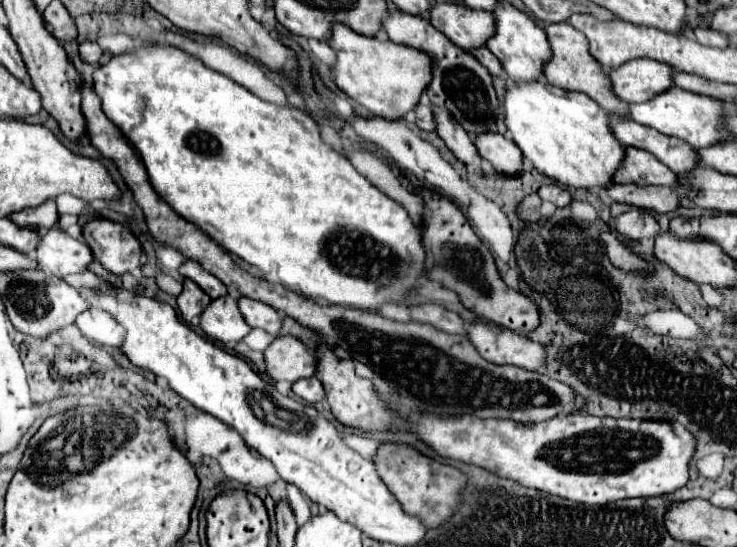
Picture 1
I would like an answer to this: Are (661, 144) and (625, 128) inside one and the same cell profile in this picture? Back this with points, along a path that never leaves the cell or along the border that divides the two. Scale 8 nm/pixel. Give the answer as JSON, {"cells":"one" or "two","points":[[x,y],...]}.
{"cells":"one","points":[[631,139]]}

